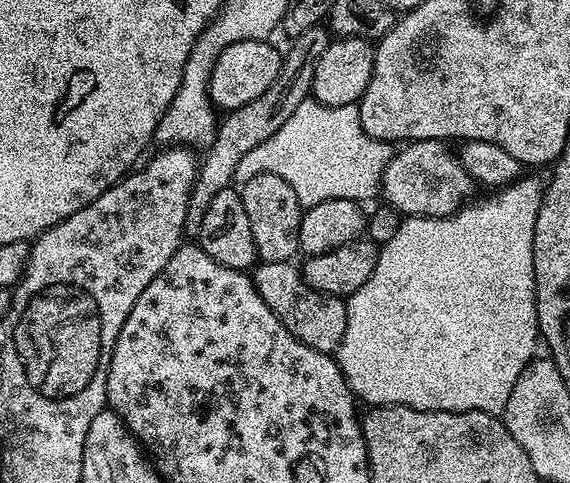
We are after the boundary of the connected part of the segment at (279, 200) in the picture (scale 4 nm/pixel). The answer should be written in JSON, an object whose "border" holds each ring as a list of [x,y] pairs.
{"border":[[[258,173],[258,177],[250,177],[239,184],[242,205],[246,209],[246,218],[250,220],[250,233],[254,233],[256,257],[260,263],[286,263],[295,260],[300,251],[298,229],[302,225],[304,211],[298,201],[298,193],[282,181],[282,177],[274,177],[274,173]]]}

